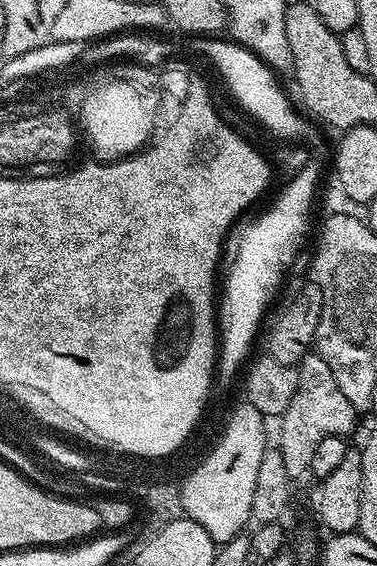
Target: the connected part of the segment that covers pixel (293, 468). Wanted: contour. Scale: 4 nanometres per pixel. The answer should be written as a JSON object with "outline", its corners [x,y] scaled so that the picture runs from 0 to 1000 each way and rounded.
{"outline":[[[820,624],[801,633],[785,650],[788,686],[772,701],[772,716],[761,716],[753,733],[743,735],[745,783],[740,793],[751,800],[751,814],[761,820],[769,848],[788,850],[796,839],[820,839],[825,800],[836,800],[836,786],[857,779],[857,772],[881,769],[934,770],[947,754],[952,728],[910,701],[899,680],[889,680],[889,666],[849,627]]]}

